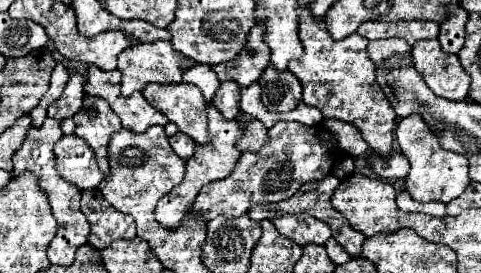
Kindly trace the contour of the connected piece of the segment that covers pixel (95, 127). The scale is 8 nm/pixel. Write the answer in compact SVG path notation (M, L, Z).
M87 95L83 99L81 111L73 115L73 121L75 121L75 135L87 141L87 145L93 149L97 157L99 169L103 171L103 175L107 175L109 171L107 143L111 141L113 133L123 129L119 117L111 111L105 99Z

